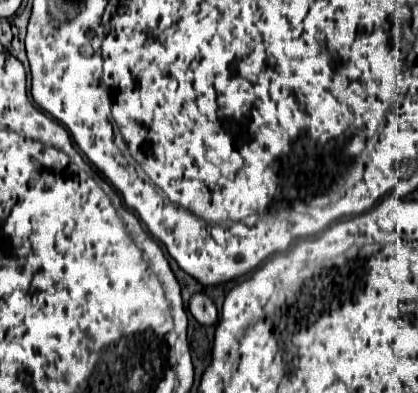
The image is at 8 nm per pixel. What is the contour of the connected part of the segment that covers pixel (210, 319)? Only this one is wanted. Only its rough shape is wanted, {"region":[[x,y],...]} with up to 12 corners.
{"region":[[194,294],[190,312],[202,326],[218,322],[218,310],[204,294]]}

